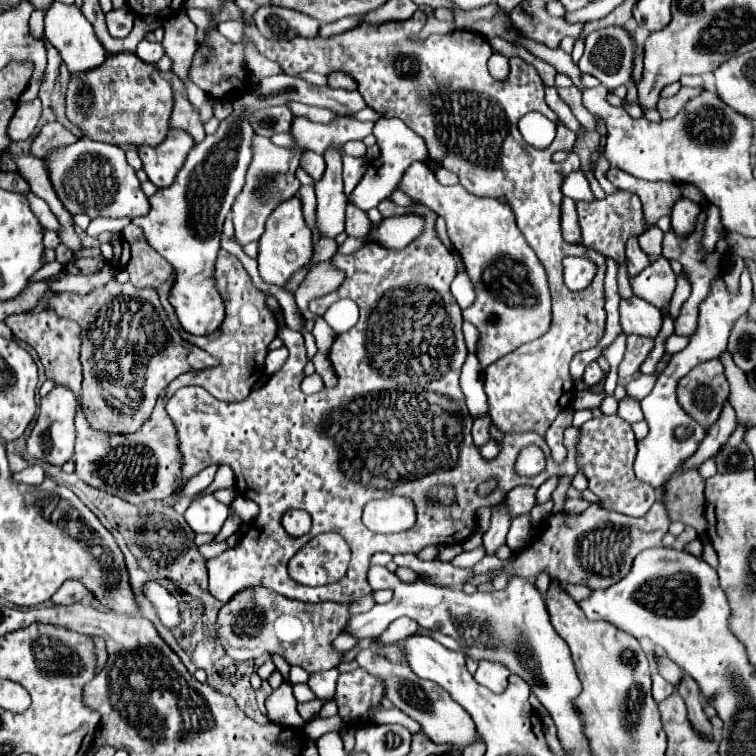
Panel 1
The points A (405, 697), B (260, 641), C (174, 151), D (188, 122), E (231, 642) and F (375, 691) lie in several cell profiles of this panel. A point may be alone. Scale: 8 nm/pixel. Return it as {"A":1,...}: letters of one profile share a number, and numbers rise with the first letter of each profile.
{"A":1,"B":2,"C":3,"D":4,"E":2,"F":5}

